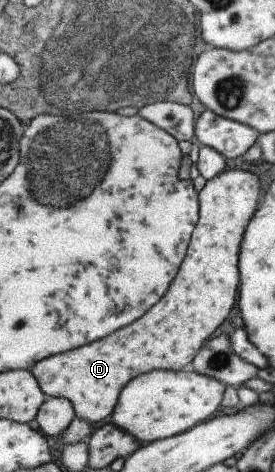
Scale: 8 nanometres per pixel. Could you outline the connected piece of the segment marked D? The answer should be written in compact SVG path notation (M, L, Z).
M245 170L223 171L206 180L198 195L198 218L191 232L185 257L179 265L173 281L169 283L161 299L145 311L131 325L113 331L93 343L69 349L41 359L33 364L30 372L45 396L61 397L71 403L74 417L87 423L101 423L113 411L117 398L124 385L138 375L153 370L171 369L179 371L188 368L201 344L229 315L238 290L238 253L242 233L247 222L255 211L259 196L259 180L257 175Z

